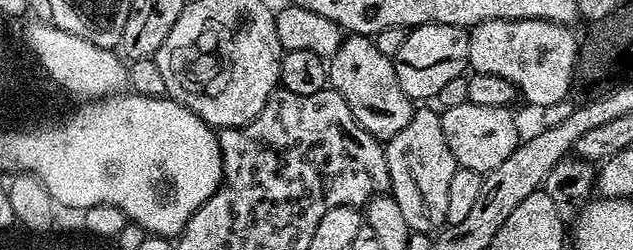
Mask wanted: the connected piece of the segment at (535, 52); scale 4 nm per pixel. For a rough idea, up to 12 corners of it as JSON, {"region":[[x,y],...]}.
{"region":[[543,18],[469,31],[475,74],[504,76],[534,106],[574,82],[579,39]]}

